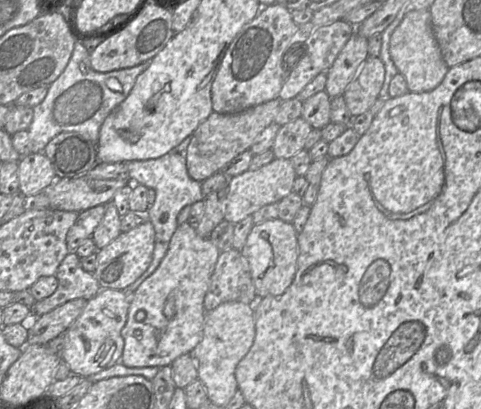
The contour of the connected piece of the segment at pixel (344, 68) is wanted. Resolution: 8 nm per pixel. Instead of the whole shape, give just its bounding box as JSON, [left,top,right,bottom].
[325,32,368,99]

